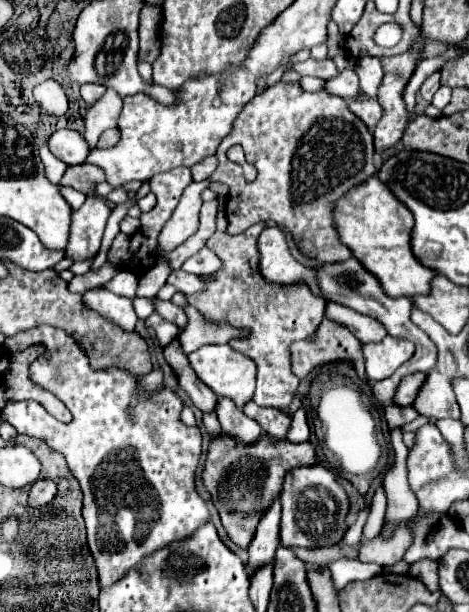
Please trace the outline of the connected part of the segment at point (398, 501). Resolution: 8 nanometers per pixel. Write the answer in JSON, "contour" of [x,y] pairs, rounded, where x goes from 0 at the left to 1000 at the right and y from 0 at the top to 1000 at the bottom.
{"contour":[[[855,699],[834,703],[834,725],[842,735],[842,758],[829,765],[817,784],[821,810],[825,810],[825,837],[821,837],[821,856],[817,856],[817,879],[834,879],[842,873],[842,863],[889,840],[893,817],[885,814],[885,804],[872,794],[868,784],[868,745],[872,735],[859,722]]]}

